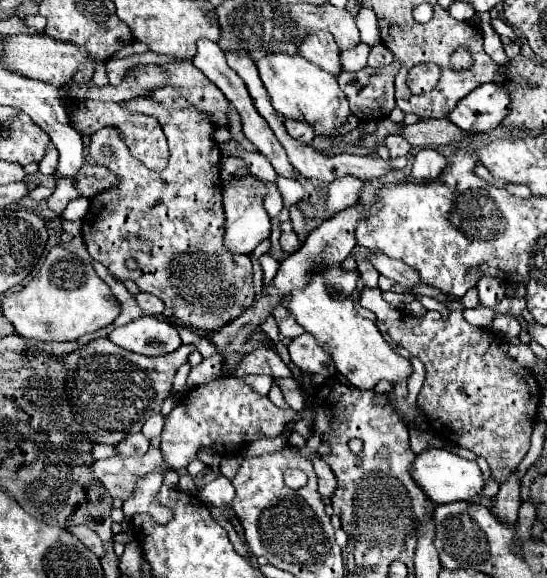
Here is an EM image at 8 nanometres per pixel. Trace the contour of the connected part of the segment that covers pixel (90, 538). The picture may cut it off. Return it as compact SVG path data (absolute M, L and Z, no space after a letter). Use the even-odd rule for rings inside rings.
M70 526L68 528L86 548L90 548L98 558L104 556L104 542L100 540L100 536L96 536L96 532L92 532L88 526Z

